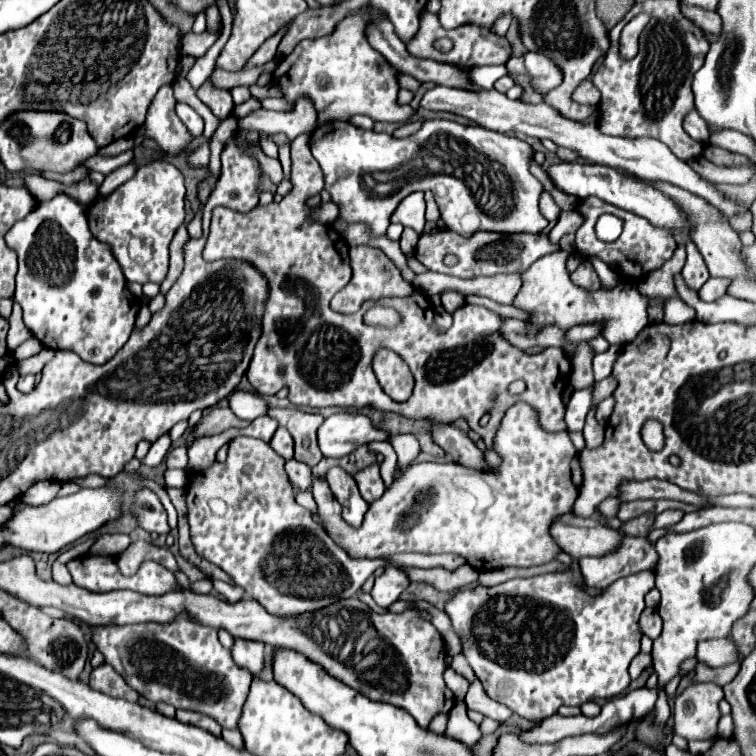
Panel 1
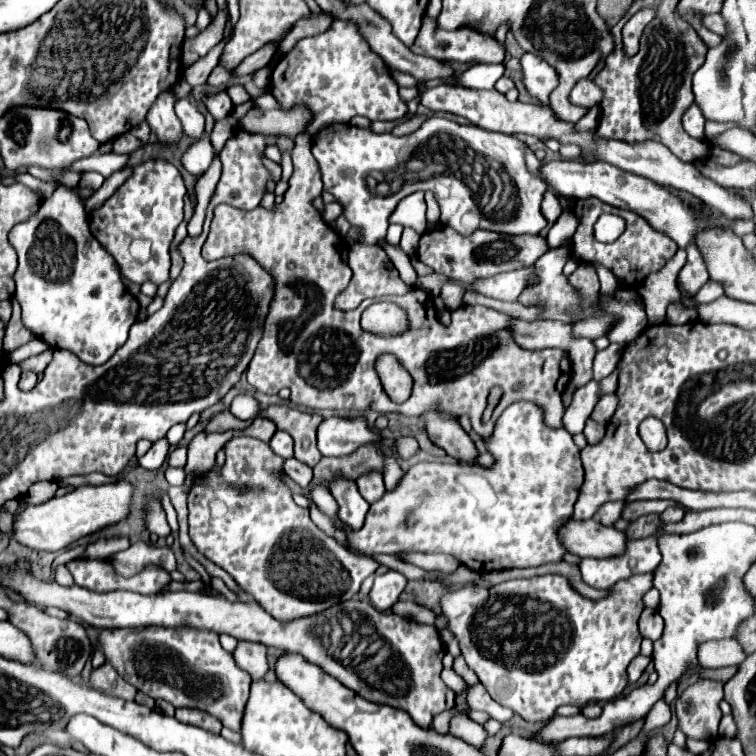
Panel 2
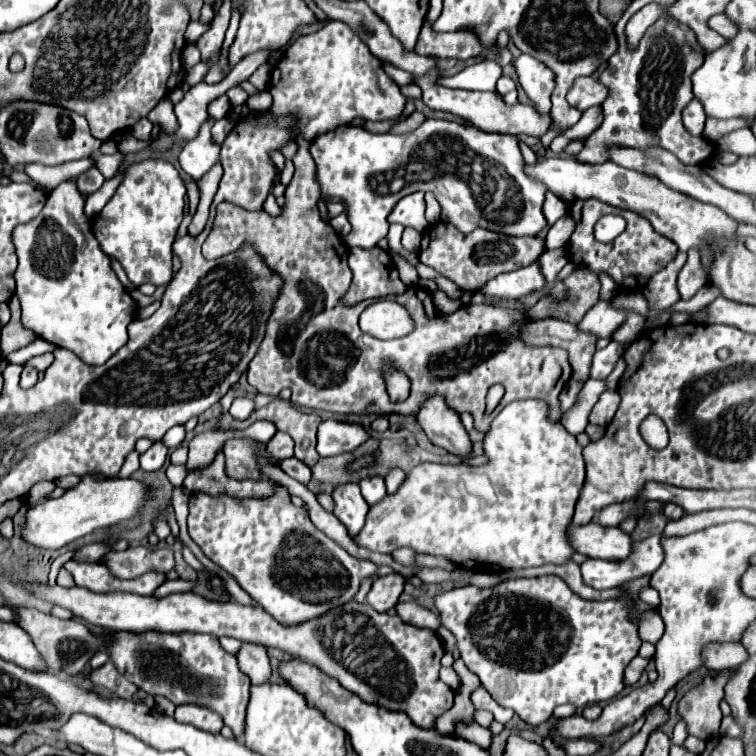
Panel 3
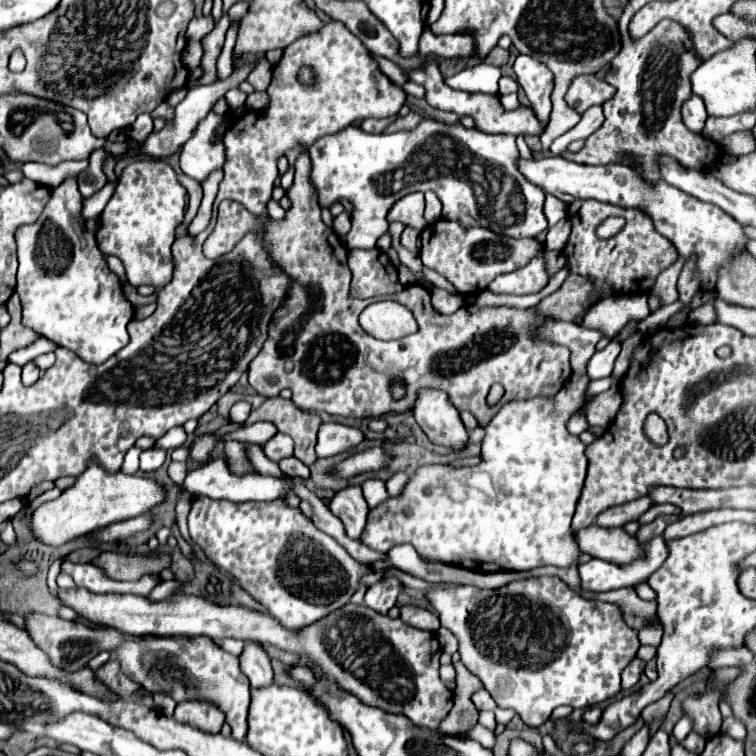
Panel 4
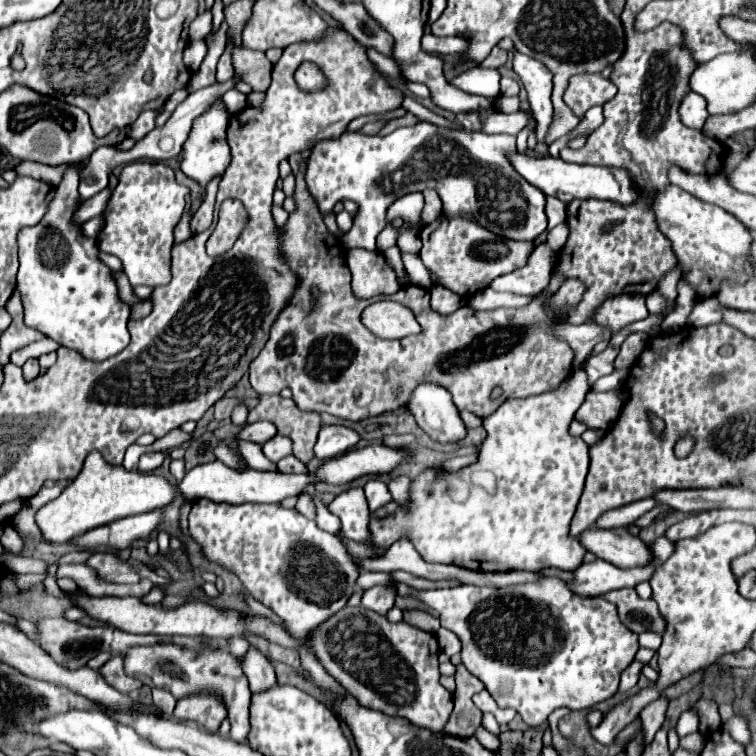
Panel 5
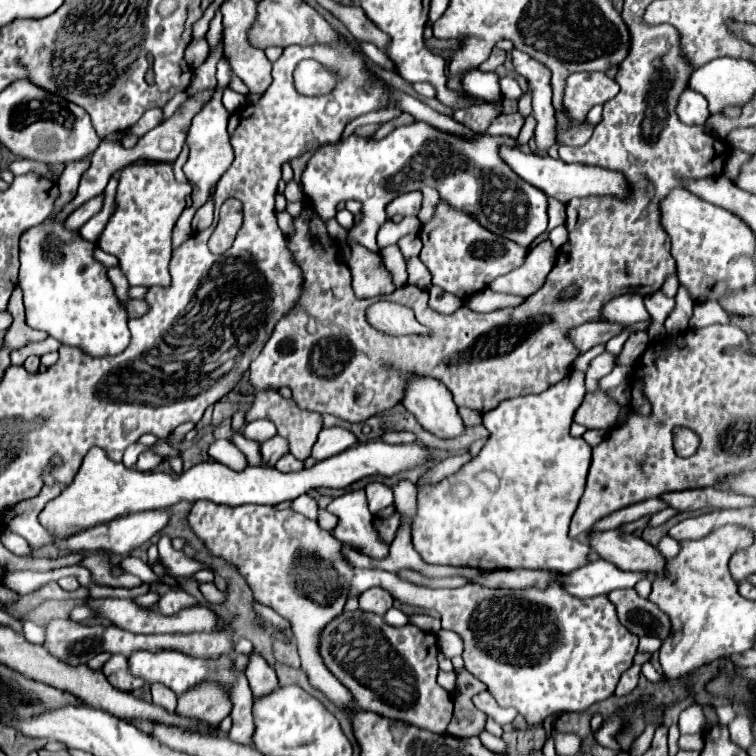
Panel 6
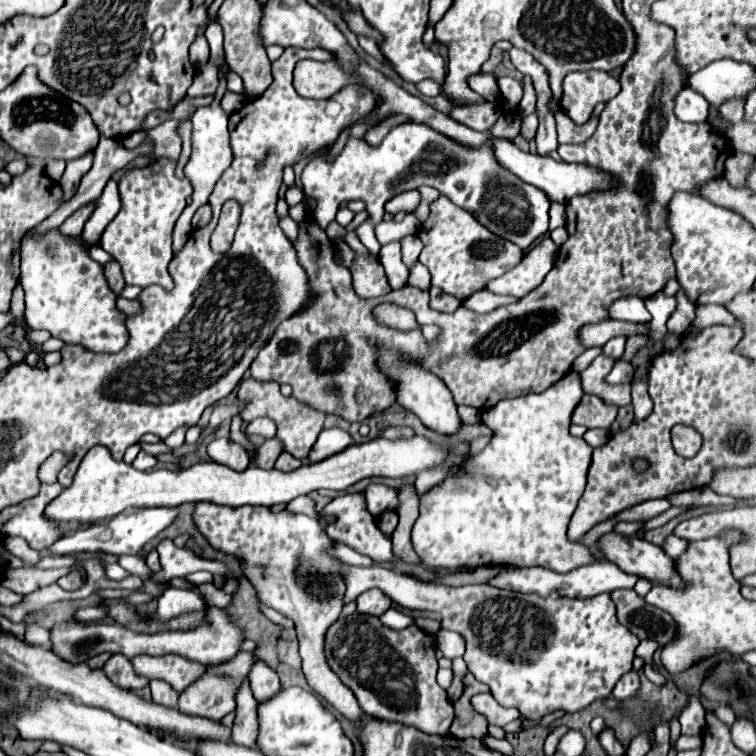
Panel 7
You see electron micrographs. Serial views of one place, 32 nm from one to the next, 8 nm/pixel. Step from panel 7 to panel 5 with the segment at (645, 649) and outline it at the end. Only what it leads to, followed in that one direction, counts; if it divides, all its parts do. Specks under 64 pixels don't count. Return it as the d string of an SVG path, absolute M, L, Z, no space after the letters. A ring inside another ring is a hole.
M646 630L646 632L640 634L640 646L644 646L644 648L652 648L652 650L656 650L656 648L660 646L660 642L662 642L662 636L660 636L658 632L650 632L650 630Z

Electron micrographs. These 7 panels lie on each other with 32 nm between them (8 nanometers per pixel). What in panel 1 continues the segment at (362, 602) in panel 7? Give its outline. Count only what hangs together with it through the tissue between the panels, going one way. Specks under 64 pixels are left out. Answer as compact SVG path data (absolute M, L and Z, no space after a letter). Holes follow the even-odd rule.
M388 566L384 570L384 574L376 578L376 584L374 584L370 594L378 606L388 608L408 588L408 584L410 584L410 578L402 568Z

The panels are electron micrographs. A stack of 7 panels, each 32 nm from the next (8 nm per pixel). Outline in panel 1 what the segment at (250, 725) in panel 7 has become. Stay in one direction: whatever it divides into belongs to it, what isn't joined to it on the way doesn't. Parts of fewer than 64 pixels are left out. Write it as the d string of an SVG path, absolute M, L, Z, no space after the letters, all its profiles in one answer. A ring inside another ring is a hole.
M182 612L170 624L150 622L150 624L126 624L126 626L114 626L114 624L92 626L92 642L104 654L104 662L108 662L112 668L114 668L114 654L112 654L112 646L114 646L114 650L118 652L118 658L120 658L118 668L120 666L124 668L124 672L120 672L122 678L150 702L154 702L154 704L166 702L166 704L172 704L174 708L206 714L206 716L214 718L222 728L238 726L240 708L246 700L246 694L248 694L248 688L252 682L252 674L246 668L240 668L234 664L230 650L226 650L220 644L214 628L202 626L192 616L188 616L188 612Z

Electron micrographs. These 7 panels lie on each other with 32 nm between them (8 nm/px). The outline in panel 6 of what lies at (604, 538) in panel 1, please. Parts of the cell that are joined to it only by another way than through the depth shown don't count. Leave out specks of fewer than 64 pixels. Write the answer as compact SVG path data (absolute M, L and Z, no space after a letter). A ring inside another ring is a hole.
M620 528L606 532L588 532L586 544L600 558L616 564L620 570L640 570L656 576L664 570L666 564L666 560L652 544Z

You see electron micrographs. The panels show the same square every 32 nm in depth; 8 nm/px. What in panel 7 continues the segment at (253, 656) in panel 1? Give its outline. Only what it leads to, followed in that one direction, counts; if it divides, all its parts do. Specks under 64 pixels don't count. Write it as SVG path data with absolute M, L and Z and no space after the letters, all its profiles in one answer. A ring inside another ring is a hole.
M260 658L254 660L254 664L248 672L248 682L250 682L250 688L258 702L268 700L272 694L276 694L282 688L278 674L270 666L266 666Z

